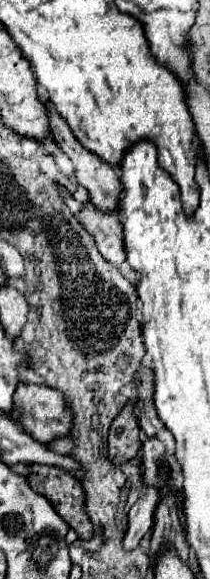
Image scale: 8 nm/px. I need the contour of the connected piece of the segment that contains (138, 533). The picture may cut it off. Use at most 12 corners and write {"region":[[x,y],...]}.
{"region":[[160,489],[148,491],[128,513],[124,549],[138,547],[154,525]]}

